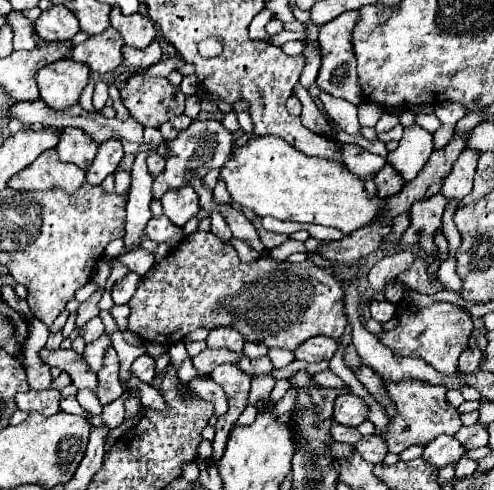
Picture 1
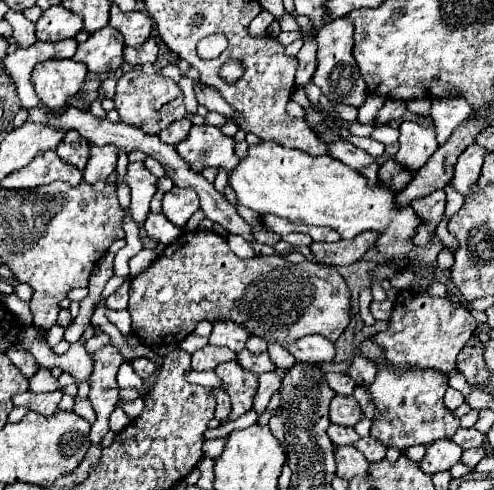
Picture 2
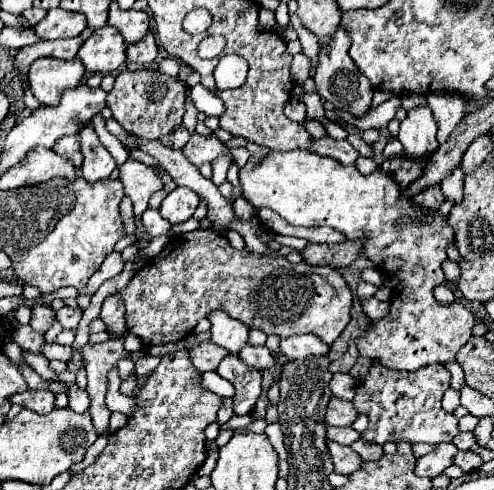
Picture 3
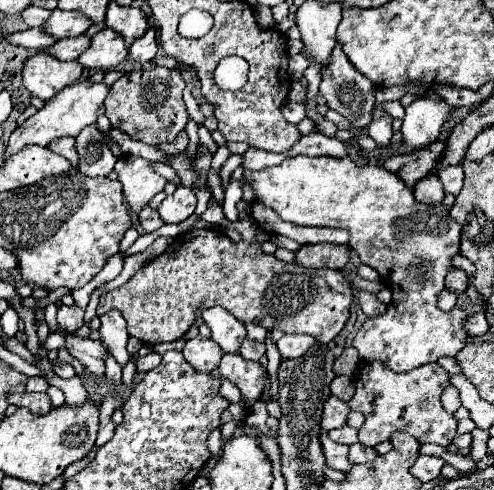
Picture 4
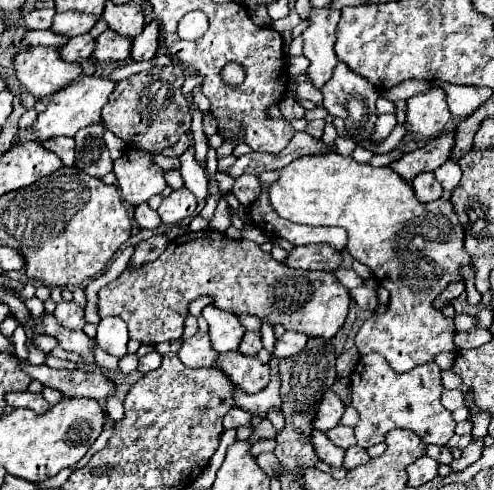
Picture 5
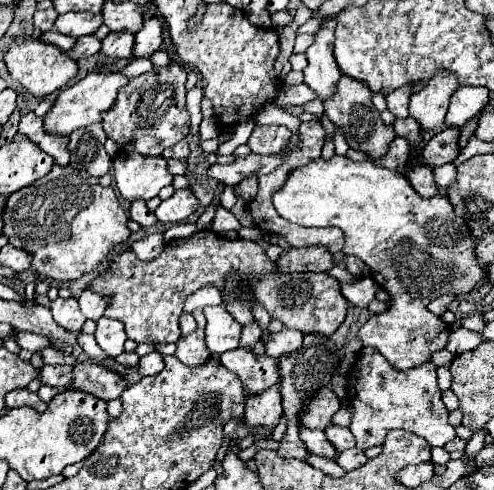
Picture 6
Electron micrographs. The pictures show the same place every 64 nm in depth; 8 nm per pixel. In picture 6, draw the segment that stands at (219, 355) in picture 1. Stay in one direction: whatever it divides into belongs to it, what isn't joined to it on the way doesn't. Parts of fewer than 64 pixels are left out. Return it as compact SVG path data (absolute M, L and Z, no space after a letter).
M196 328L192 334L182 336L176 342L174 356L186 366L200 366L200 364L204 364L204 360L210 358L210 352L208 352L208 348L204 344L204 330Z

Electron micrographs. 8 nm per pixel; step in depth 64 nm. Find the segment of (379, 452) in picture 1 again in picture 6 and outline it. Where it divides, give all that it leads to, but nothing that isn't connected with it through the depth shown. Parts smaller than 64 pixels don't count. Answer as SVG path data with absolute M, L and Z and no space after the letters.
M352 448L352 450L344 450L344 452L340 452L338 454L338 458L336 458L336 462L348 472L348 470L354 470L354 468L358 468L358 466L362 466L362 464L366 464L366 456L364 456L364 452L362 450L358 450L358 448Z

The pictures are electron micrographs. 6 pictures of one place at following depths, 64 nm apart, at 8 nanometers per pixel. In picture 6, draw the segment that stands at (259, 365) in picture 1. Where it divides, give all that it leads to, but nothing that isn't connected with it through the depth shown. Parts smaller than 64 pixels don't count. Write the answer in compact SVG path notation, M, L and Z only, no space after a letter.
M252 320L250 324L246 324L246 326L242 328L242 342L240 342L240 344L242 344L244 348L252 348L252 344L260 340L260 336L262 336L262 328L258 326L256 320Z

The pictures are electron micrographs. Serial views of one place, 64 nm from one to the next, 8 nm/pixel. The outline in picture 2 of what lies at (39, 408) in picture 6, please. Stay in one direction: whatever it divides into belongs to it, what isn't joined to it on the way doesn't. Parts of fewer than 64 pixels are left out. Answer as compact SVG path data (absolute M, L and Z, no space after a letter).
M32 390L24 392L24 394L16 394L12 396L12 402L16 406L24 406L28 410L36 410L38 414L44 414L44 416L50 416L58 410L58 402L62 398L62 392L56 390L56 392L46 392L46 394L34 394Z

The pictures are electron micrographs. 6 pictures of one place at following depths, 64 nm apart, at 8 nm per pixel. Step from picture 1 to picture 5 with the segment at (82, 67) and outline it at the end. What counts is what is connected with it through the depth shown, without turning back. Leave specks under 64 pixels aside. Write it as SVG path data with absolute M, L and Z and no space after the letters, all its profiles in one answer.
M34 46L16 54L14 70L36 100L52 96L82 74L78 62L64 62L58 48L46 46Z

